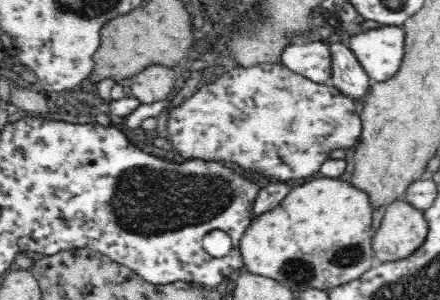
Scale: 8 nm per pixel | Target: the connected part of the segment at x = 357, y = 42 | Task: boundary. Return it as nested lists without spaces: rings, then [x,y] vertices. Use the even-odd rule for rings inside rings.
[[[400,26],[367,29],[348,41],[368,78],[375,82],[389,80],[400,68],[404,57],[405,32]]]

